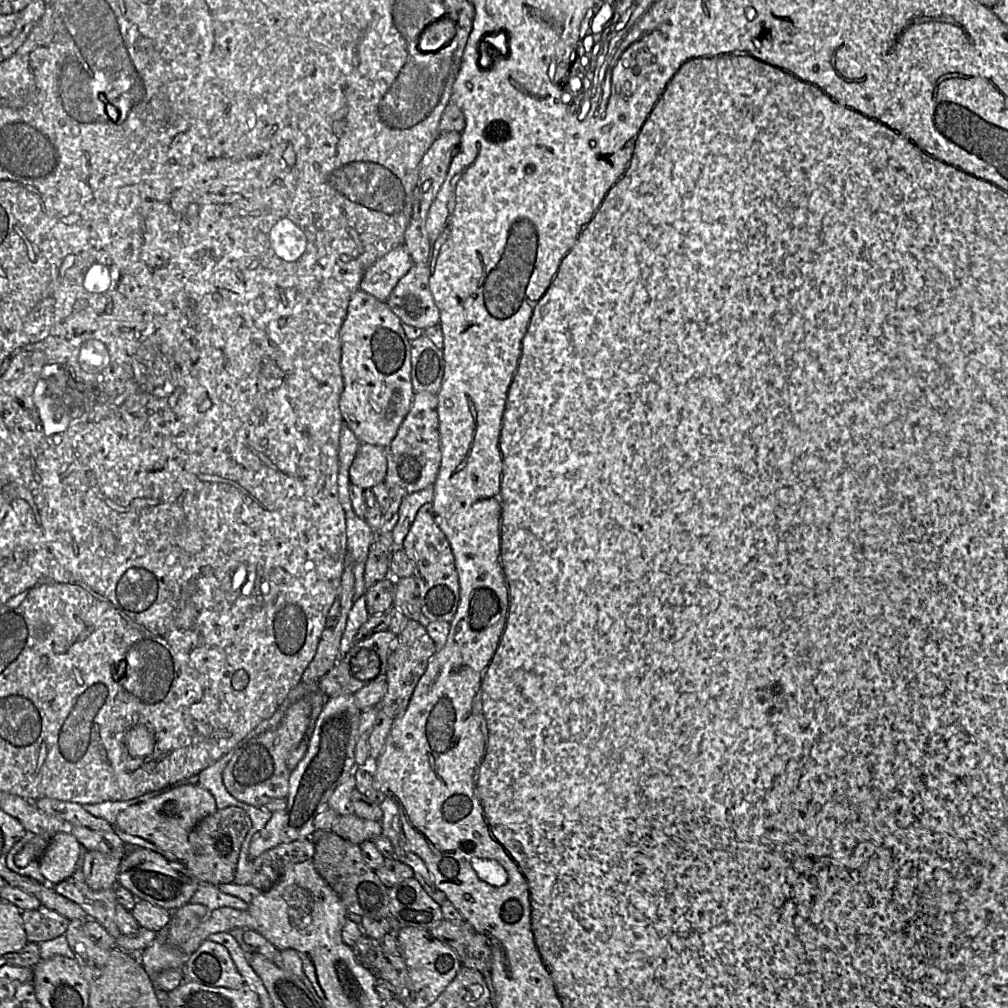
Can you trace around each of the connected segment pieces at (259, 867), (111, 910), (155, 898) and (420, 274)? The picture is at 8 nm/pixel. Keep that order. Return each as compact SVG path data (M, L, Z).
M295 840L280 844L252 859L250 884L261 892L271 889L282 877L285 870L294 864L312 860L314 844L308 840Z
M77 869L69 878L52 887L57 894L78 904L88 918L98 921L111 936L117 938L121 934L116 923L118 902L115 888L92 890L85 882L82 869Z
M135 848L123 857L118 873L117 886L132 893L137 900L147 901L171 912L189 903L199 883L185 868L183 862L170 861L144 848Z
M413 264L385 301L401 323L426 329L439 323L439 310L429 288L428 264Z

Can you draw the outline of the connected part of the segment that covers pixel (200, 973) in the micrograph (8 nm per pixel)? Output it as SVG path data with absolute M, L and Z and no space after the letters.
M210 940L186 957L183 968L186 981L201 985L238 989L245 984L228 950Z

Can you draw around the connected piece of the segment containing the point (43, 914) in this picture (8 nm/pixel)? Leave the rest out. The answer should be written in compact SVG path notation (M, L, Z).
M41 905L35 910L22 911L28 942L41 943L64 935L70 920Z

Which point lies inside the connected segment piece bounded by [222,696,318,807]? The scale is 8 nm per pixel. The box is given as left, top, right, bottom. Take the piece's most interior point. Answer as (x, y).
(259, 771)

